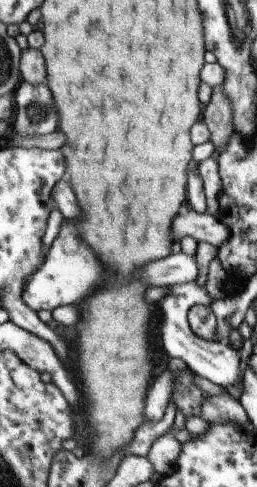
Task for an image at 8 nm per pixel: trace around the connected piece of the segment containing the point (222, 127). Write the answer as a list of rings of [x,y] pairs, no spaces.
[[[221,85],[211,88],[209,101],[200,119],[210,134],[209,142],[215,146],[215,152],[221,152],[232,134],[231,104],[227,104],[227,96]]]

